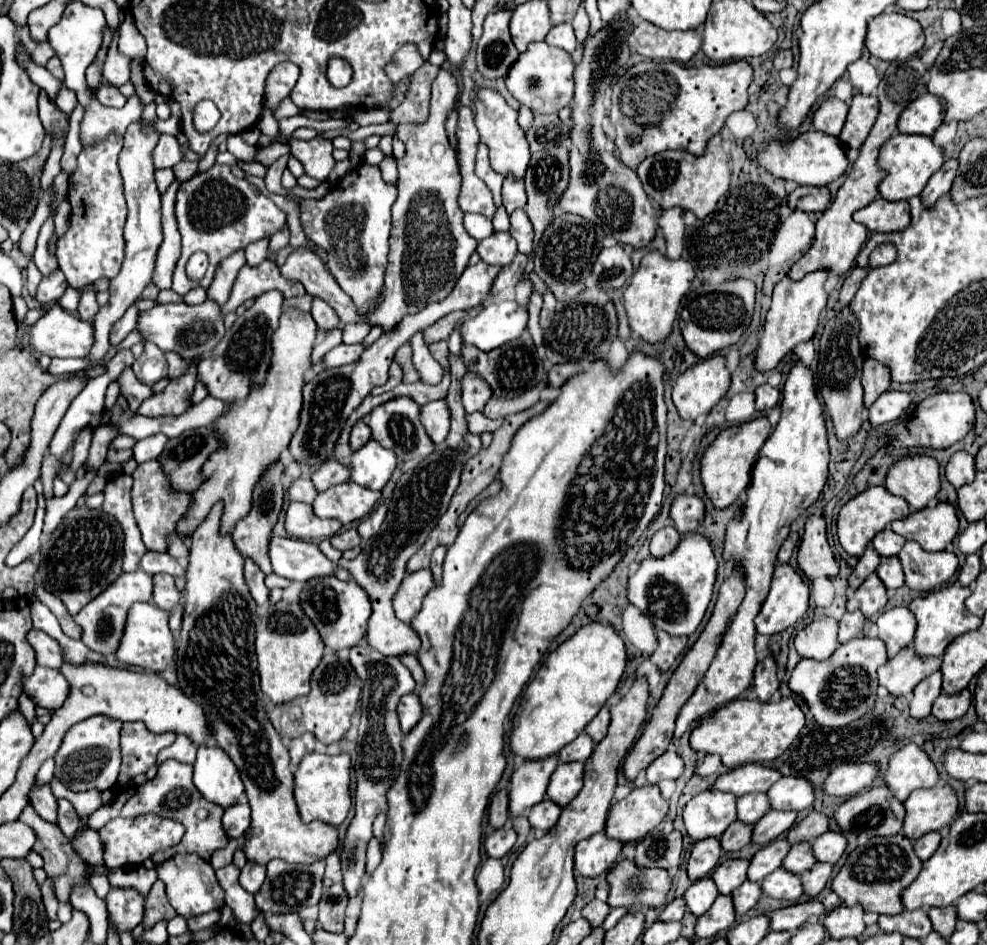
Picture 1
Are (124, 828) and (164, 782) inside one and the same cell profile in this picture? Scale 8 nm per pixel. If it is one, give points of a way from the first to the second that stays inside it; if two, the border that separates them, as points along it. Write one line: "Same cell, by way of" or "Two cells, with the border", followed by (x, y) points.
Two cells, with the border (99, 830), (107, 825), (111, 819), (136, 819), (137, 817), (148, 815), (171, 818), (172, 820), (179, 821), (181, 824)

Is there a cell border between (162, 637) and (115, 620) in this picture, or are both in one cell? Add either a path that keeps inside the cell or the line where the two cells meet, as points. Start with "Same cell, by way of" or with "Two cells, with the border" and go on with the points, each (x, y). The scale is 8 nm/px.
Two cells, with the border (115, 660), (124, 630), (126, 630), (128, 612), (130, 612), (136, 602), (152, 602)

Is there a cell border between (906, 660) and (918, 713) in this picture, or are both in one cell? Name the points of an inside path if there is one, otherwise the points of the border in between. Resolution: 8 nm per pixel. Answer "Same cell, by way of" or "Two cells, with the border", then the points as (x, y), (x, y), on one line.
Two cells, with the border (909, 697), (911, 697), (915, 687), (925, 677), (940, 670)

